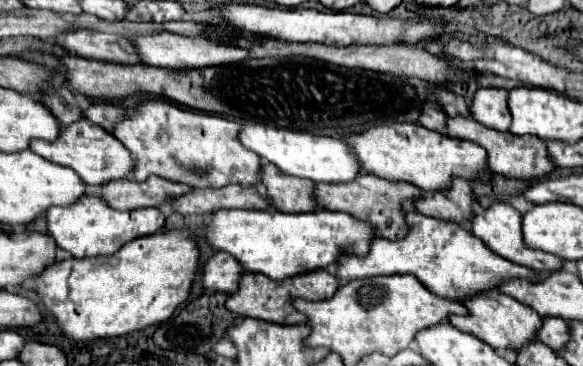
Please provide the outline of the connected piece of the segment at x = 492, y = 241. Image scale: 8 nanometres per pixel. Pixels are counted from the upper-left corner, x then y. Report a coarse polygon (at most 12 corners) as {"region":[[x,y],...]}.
{"region":[[494,203],[470,219],[470,229],[494,253],[552,273],[564,259],[528,249],[522,213]]}

